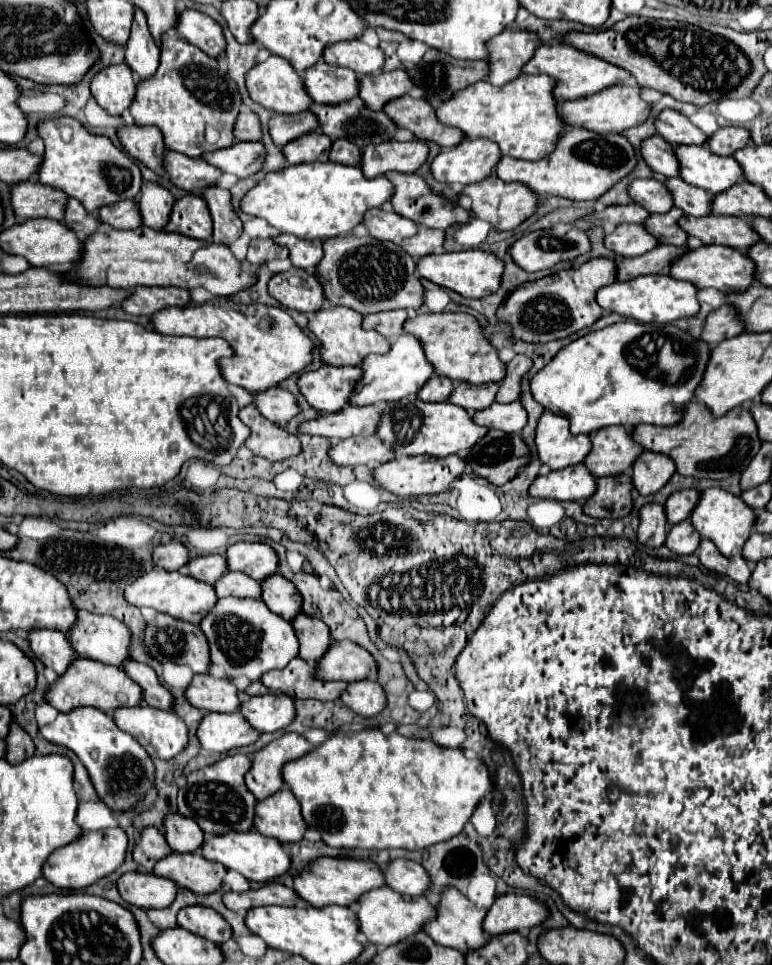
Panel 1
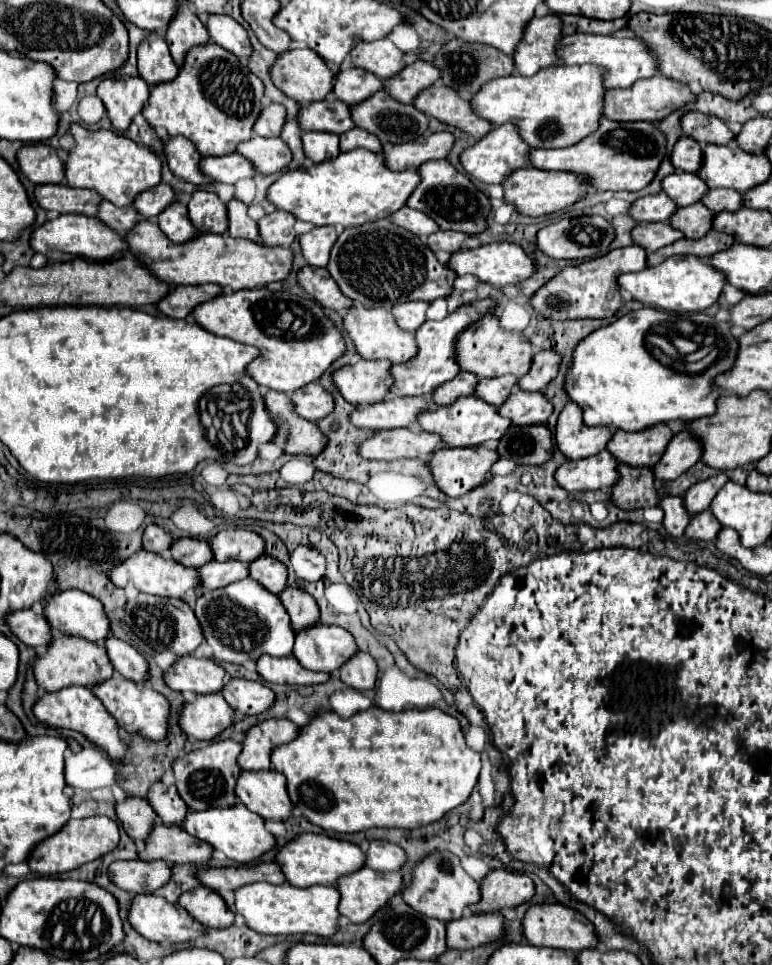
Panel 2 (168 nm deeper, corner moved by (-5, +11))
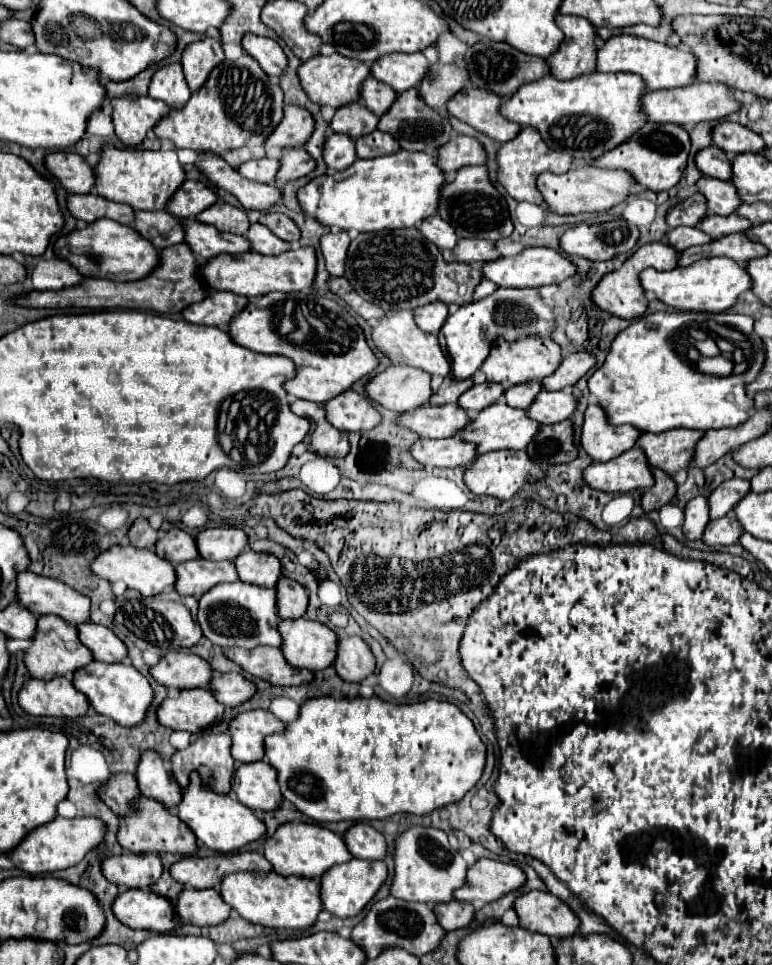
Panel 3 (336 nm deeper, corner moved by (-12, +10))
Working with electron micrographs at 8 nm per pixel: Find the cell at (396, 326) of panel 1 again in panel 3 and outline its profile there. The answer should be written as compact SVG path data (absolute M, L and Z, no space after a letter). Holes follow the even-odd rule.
M428 303L428 305L422 305L420 309L414 311L414 319L418 323L418 327L426 333L438 333L444 325L448 317L448 305L444 303Z

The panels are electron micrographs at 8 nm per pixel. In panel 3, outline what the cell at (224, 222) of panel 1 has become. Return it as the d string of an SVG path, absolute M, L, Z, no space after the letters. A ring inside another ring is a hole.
M252 223L246 237L252 243L252 249L256 253L262 253L262 255L280 255L280 253L284 253L284 251L288 251L292 247L290 243L278 239L262 223Z

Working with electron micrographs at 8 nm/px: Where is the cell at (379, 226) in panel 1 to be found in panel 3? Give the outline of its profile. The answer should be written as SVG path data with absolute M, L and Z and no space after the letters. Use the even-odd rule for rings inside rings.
M432 215L432 217L424 219L424 223L420 223L418 229L438 249L452 249L452 245L458 243L458 237L456 237L456 231L452 229L452 225L442 221L438 215Z

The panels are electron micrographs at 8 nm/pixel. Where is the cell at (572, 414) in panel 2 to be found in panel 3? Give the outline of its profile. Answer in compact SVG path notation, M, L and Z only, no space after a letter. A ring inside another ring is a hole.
M590 403L584 415L580 441L592 459L608 461L632 449L640 435L640 429L632 429L632 425L610 425L604 409L600 409L598 403Z

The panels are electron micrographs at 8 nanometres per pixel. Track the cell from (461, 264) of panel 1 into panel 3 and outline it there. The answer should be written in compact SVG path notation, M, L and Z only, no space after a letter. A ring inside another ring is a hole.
M530 247L514 257L502 257L498 261L490 261L482 267L484 277L494 281L498 287L542 287L552 283L562 283L568 277L576 275L576 265L556 249L546 247Z

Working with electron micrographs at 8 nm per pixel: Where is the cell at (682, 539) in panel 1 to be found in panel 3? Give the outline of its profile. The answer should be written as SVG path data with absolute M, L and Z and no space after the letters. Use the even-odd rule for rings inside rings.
M728 513L722 519L714 519L708 523L702 541L706 545L734 545L740 541L742 525L736 521L734 513Z

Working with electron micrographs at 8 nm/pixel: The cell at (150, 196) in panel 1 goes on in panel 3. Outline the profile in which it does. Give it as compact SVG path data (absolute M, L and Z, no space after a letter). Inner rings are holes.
M184 219L184 231L186 231L186 243L196 253L200 263L208 263L212 257L218 257L222 253L226 255L240 255L246 251L252 251L252 245L242 235L222 233L212 225L204 225L192 219Z

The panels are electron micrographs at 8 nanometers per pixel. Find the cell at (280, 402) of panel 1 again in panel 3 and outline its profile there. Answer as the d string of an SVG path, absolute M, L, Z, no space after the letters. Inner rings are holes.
M346 391L338 395L336 399L328 401L324 409L326 409L328 421L336 429L342 429L344 433L370 431L378 427L382 421L382 415L378 413L378 409L372 407L368 397L356 391Z

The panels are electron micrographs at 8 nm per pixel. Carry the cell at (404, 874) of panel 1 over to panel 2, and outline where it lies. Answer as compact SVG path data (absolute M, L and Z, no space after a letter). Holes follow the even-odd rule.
M373 840L367 850L367 866L377 872L399 872L407 862L401 846L387 840Z

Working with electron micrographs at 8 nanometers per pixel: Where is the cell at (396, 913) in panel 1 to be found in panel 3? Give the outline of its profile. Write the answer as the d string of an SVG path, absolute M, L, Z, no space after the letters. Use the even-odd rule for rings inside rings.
M354 859L354 861L348 861L348 865L334 865L332 869L328 869L328 873L324 873L324 877L320 877L320 901L324 899L324 909L330 911L334 917L340 917L340 919L354 917L376 895L384 879L386 879L384 861Z

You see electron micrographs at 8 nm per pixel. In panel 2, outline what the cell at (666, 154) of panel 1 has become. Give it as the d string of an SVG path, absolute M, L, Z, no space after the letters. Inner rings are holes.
M681 136L671 150L671 164L681 172L697 172L701 166L701 146L689 138Z

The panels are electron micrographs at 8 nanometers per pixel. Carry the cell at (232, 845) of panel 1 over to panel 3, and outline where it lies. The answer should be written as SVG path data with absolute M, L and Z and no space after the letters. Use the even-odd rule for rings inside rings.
M192 771L188 787L182 789L182 801L176 809L180 821L190 827L194 837L218 853L230 853L242 849L246 843L252 843L266 833L264 823L246 805L232 799L232 795L220 795L206 789L204 783L200 781L200 773L196 771Z

